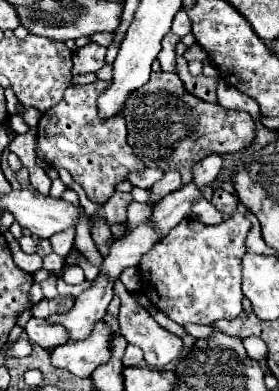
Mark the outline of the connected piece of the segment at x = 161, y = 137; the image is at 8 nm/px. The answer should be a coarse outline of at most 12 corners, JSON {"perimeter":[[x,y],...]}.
{"perimeter":[[152,73],[124,113],[128,145],[182,185],[210,153],[250,145],[248,111]]}

